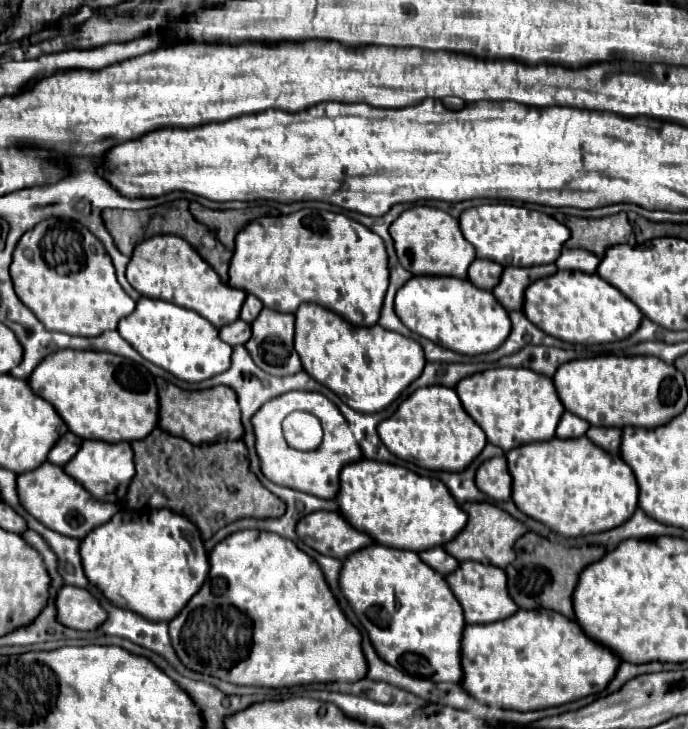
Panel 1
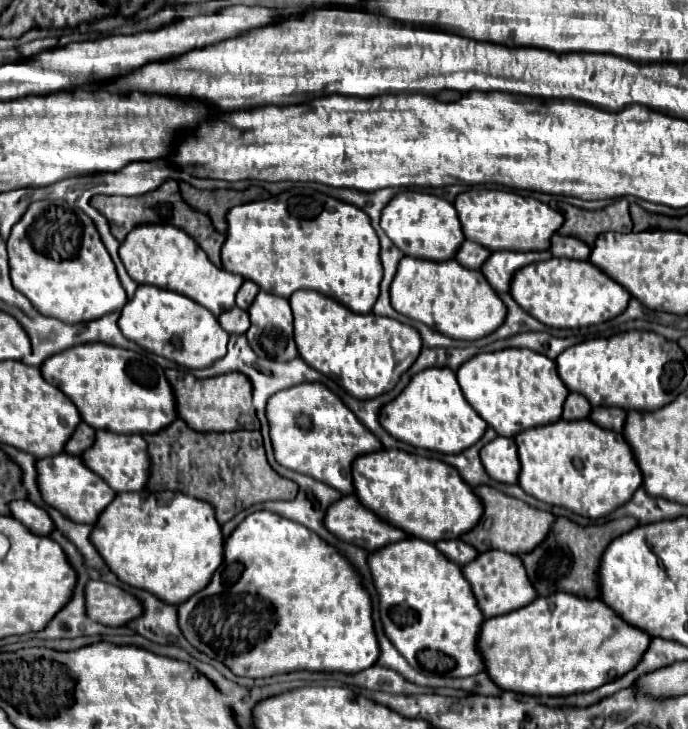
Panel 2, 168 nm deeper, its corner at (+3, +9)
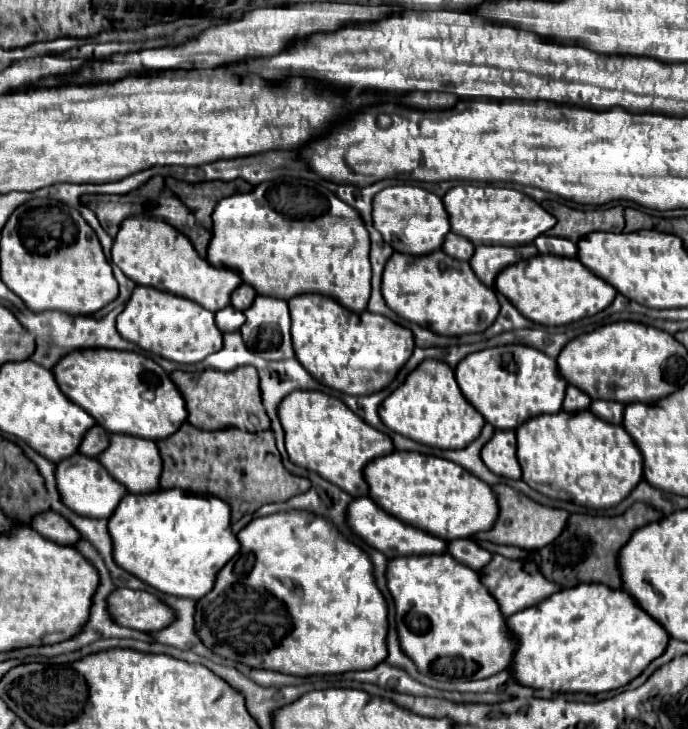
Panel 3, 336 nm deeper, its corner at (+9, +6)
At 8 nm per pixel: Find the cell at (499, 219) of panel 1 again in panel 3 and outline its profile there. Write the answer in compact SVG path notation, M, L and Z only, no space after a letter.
M459 185L445 193L443 205L449 213L451 231L467 237L473 245L527 245L555 225L551 213L529 195L515 189Z

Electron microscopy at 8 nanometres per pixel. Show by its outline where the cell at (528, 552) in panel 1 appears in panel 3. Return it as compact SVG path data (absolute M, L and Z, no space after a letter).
M647 503L631 505L623 515L603 517L603 515L587 515L577 513L569 517L565 531L547 547L535 553L535 559L543 571L543 575L561 585L561 589L575 587L581 583L603 583L611 589L619 589L623 585L619 571L619 549L629 541L635 529L659 521L663 513Z

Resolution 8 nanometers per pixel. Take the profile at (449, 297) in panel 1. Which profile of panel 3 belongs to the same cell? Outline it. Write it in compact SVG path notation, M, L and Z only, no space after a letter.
M443 251L429 253L427 257L393 253L383 269L381 293L389 309L397 315L427 325L427 329L435 329L435 333L483 333L499 313L495 291L475 277L467 261L455 261Z

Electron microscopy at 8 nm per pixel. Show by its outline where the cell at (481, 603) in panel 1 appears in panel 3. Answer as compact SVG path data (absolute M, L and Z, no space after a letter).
M493 555L491 563L485 569L481 569L481 581L483 581L483 585L487 585L491 595L499 601L501 611L507 617L517 613L517 611L521 611L521 609L537 605L543 599L547 599L549 595L553 595L555 591L559 591L559 585L549 581L549 579L545 579L543 573L537 569L535 561L531 561L531 559L513 561L513 559L501 557L501 555Z

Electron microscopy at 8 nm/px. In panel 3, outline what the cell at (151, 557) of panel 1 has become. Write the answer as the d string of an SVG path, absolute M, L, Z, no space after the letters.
M161 489L143 495L129 493L119 503L119 509L115 509L115 513L109 517L109 529L111 539L115 541L115 561L131 575L167 595L201 599L213 589L217 573L239 551L239 539L231 531L229 505L219 497L189 495L181 489Z

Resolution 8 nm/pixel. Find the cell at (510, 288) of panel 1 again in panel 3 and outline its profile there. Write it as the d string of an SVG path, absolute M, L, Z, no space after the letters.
M479 245L469 261L475 275L485 283L493 287L493 281L501 269L507 265L513 265L517 261L529 259L537 255L535 245L519 245L519 247L503 247L503 245Z

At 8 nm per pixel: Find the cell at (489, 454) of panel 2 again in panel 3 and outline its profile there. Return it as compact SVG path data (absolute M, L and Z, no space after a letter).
M495 431L491 441L481 449L481 457L483 457L483 463L493 473L511 477L511 479L521 479L515 449L517 449L517 441L513 431Z

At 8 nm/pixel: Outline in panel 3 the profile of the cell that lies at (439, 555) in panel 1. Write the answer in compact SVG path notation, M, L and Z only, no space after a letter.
M455 539L449 543L449 555L453 555L457 561L461 561L463 565L481 571L489 561L491 561L491 553L481 549L475 541L471 539Z

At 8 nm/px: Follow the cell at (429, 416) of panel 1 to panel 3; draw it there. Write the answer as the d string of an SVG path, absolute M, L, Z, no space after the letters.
M425 359L415 371L407 375L401 387L397 387L379 407L383 423L417 443L439 447L439 449L463 449L475 437L479 437L485 419L483 415L463 397L453 369L445 361Z

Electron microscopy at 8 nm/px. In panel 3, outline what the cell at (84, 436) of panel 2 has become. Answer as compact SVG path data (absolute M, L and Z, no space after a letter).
M95 425L87 431L87 435L83 437L83 445L79 447L79 453L87 455L87 457L97 457L101 455L105 449L109 447L109 433L101 427Z

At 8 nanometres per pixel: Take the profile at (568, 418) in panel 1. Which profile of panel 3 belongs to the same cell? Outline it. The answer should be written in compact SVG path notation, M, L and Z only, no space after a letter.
M573 385L567 387L567 395L565 395L565 401L563 401L563 411L573 413L573 411L589 409L589 405L591 405L591 397L585 391L581 391Z

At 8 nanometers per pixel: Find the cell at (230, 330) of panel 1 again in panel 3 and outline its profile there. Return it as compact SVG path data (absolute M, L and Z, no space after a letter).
M227 305L225 309L221 309L221 311L215 313L215 323L217 323L217 327L219 327L221 333L239 331L239 327L245 323L245 315L239 309Z

